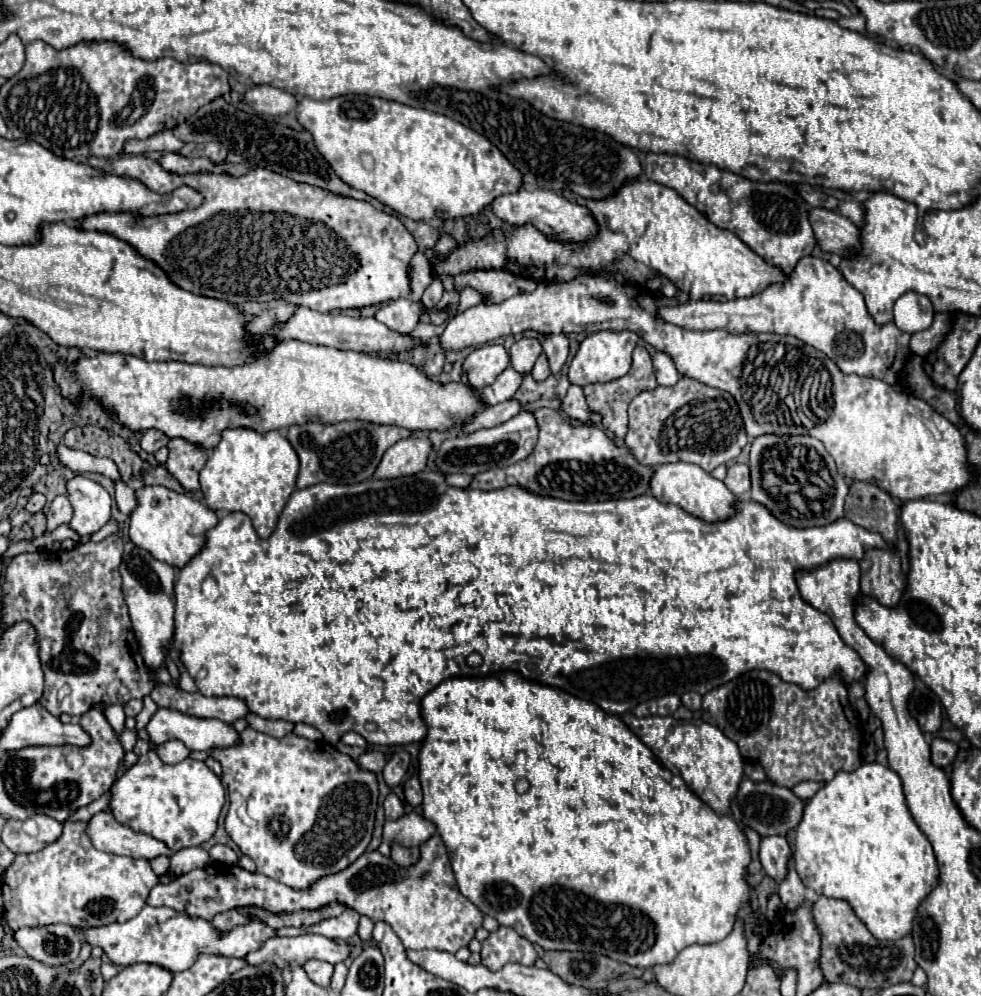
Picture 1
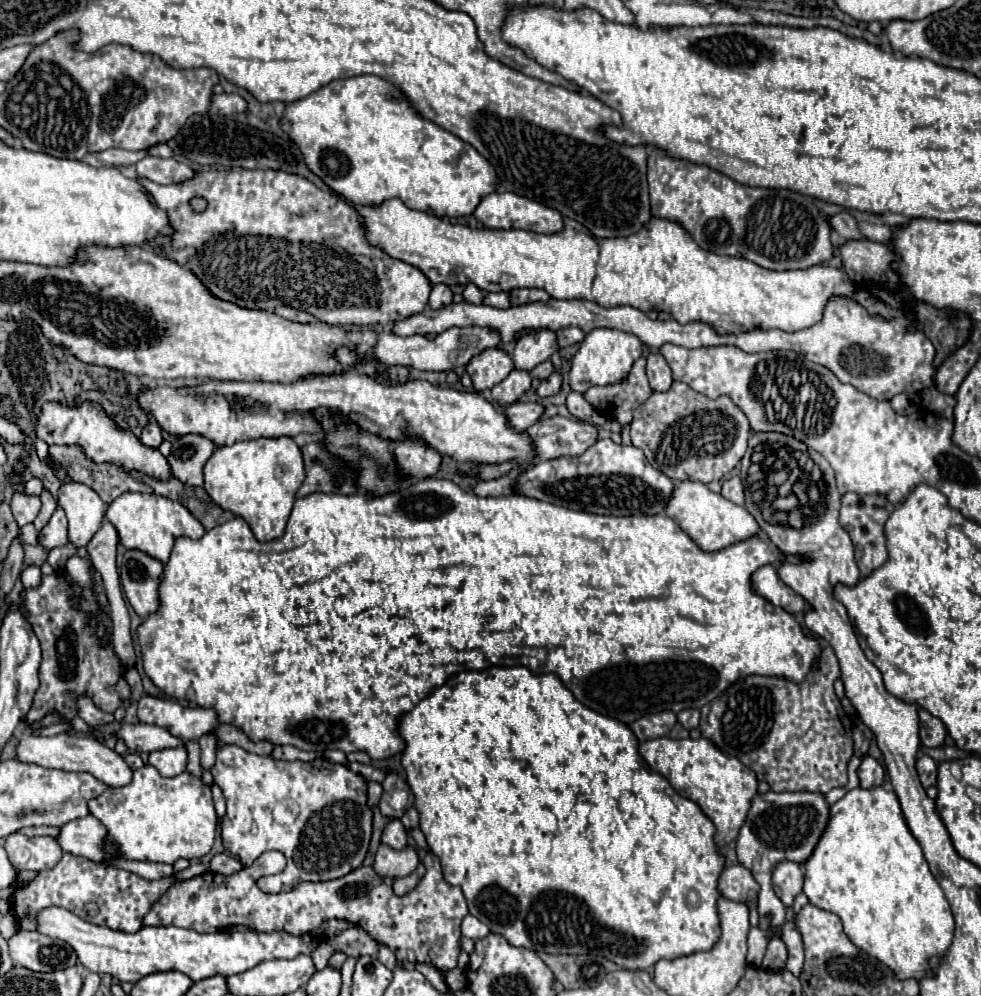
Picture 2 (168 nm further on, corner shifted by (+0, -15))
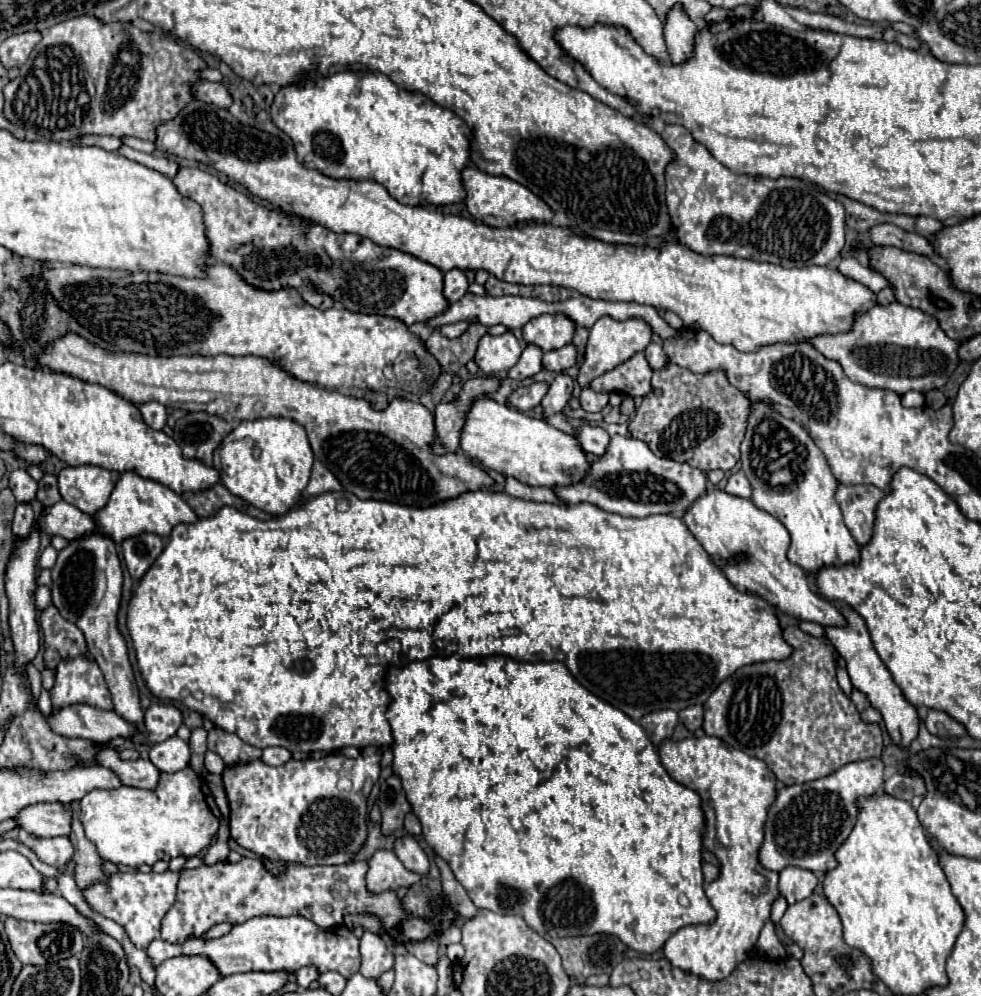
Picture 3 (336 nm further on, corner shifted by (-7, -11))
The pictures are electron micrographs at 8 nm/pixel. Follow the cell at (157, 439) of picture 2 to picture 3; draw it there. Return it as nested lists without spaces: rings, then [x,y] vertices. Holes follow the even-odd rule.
[[[147,402],[147,404],[143,404],[141,408],[141,414],[143,414],[143,420],[147,422],[147,424],[151,424],[151,428],[163,428],[165,426],[165,420],[167,420],[167,410],[165,410],[165,406],[163,404],[159,404],[159,402]]]

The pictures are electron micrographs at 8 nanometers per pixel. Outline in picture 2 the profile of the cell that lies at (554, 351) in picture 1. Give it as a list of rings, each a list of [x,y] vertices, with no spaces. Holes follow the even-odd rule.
[[[552,372],[550,378],[546,378],[544,382],[540,382],[538,396],[542,396],[542,398],[554,396],[554,394],[560,392],[560,386],[562,386],[562,374],[560,372]]]

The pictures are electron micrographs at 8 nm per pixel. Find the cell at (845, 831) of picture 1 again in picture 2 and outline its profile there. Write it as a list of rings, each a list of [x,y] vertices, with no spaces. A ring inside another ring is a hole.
[[[876,786],[846,792],[846,796],[830,808],[826,830],[820,836],[812,856],[802,864],[802,870],[804,894],[810,904],[840,916],[848,938],[870,956],[888,964],[896,978],[922,978],[938,968],[938,960],[948,950],[954,936],[954,916],[944,890],[924,860],[920,844],[906,826],[898,796],[892,790]]]

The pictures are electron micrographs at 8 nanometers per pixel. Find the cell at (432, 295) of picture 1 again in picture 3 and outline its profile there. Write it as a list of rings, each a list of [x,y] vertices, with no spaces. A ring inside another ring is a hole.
[[[453,268],[453,270],[445,272],[445,290],[443,290],[443,294],[449,302],[461,300],[463,294],[467,292],[467,288],[469,288],[469,282],[467,282],[467,276],[465,276],[463,270]]]

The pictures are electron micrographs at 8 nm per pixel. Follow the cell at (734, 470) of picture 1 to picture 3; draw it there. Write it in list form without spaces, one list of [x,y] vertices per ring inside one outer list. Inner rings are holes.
[[[743,472],[731,474],[727,480],[727,486],[725,486],[725,492],[739,496],[739,498],[751,498],[751,486],[749,486],[749,480],[745,478],[745,474]]]

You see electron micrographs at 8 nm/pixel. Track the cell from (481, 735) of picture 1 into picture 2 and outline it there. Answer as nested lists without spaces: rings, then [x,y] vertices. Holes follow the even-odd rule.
[[[496,666],[486,668],[484,672],[462,672],[400,718],[400,736],[406,740],[402,766],[412,792],[416,792],[420,828],[430,850],[442,862],[446,882],[460,886],[470,914],[484,922],[490,932],[504,936],[508,944],[546,954],[584,954],[588,946],[624,970],[648,970],[658,960],[708,952],[720,940],[718,900],[722,894],[718,890],[718,878],[724,870],[724,854],[714,842],[714,824],[696,808],[696,804],[692,804],[692,800],[680,796],[668,780],[644,764],[644,758],[638,754],[638,740],[626,724],[576,702],[556,674],[534,676],[524,666]]]

